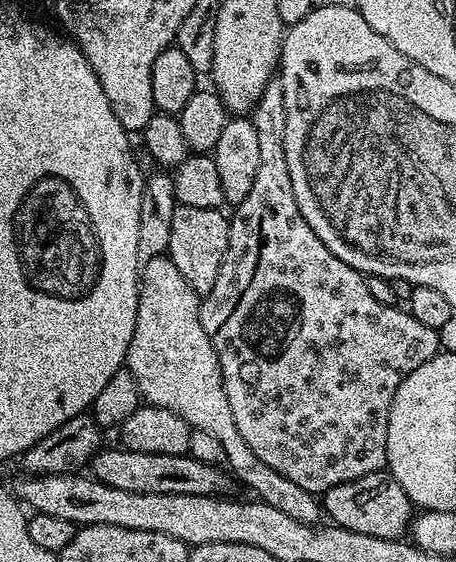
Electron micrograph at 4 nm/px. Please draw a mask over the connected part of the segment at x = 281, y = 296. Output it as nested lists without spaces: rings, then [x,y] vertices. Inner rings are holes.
[[[272,82],[260,94],[254,111],[249,113],[249,120],[256,126],[256,135],[260,149],[260,167],[256,169],[256,179],[252,182],[252,190],[248,198],[240,202],[234,209],[234,216],[229,217],[230,241],[224,254],[224,262],[220,266],[220,274],[216,274],[216,286],[201,301],[202,325],[216,350],[216,358],[220,362],[220,370],[224,378],[224,394],[228,394],[228,406],[232,406],[232,418],[236,422],[236,430],[240,430],[240,438],[248,442],[248,450],[276,470],[276,474],[284,474],[296,486],[304,486],[304,490],[315,494],[324,494],[332,486],[367,476],[373,472],[381,472],[387,467],[386,443],[388,442],[388,418],[390,407],[394,401],[396,390],[416,366],[428,362],[438,355],[440,345],[437,331],[428,326],[420,326],[409,311],[402,312],[393,304],[382,304],[369,293],[369,286],[363,273],[349,268],[304,222],[304,214],[300,214],[300,206],[296,206],[296,198],[292,194],[292,178],[288,174],[288,158],[284,154],[284,122],[288,116],[284,114],[284,90],[281,83]]]

